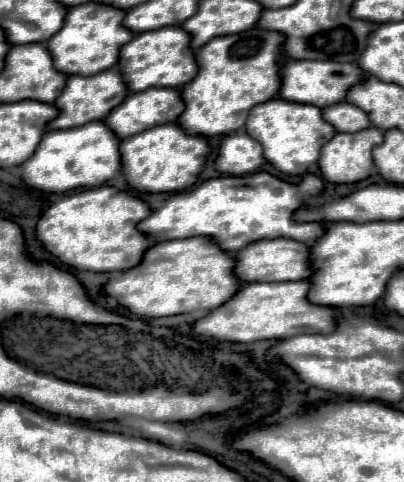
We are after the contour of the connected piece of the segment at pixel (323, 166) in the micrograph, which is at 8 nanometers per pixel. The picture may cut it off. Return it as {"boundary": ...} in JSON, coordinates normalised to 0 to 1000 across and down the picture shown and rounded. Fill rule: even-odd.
{"boundary":[[[911,263],[886,276],[832,276],[817,293],[807,293],[807,301],[797,301],[797,326],[787,330],[797,367],[817,380],[886,380],[906,371],[926,346],[921,309],[946,297],[946,284],[946,272],[931,263]]]}

